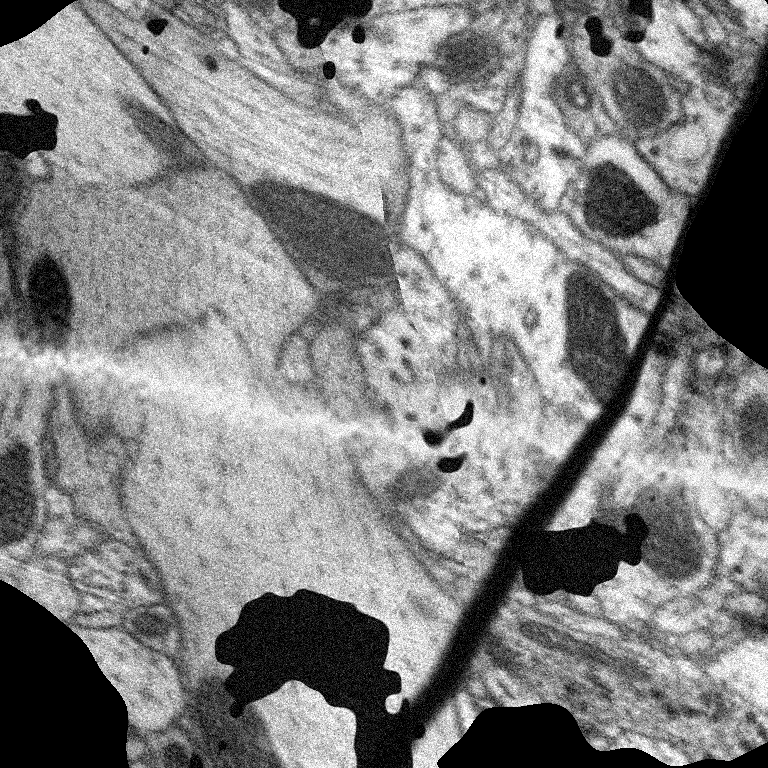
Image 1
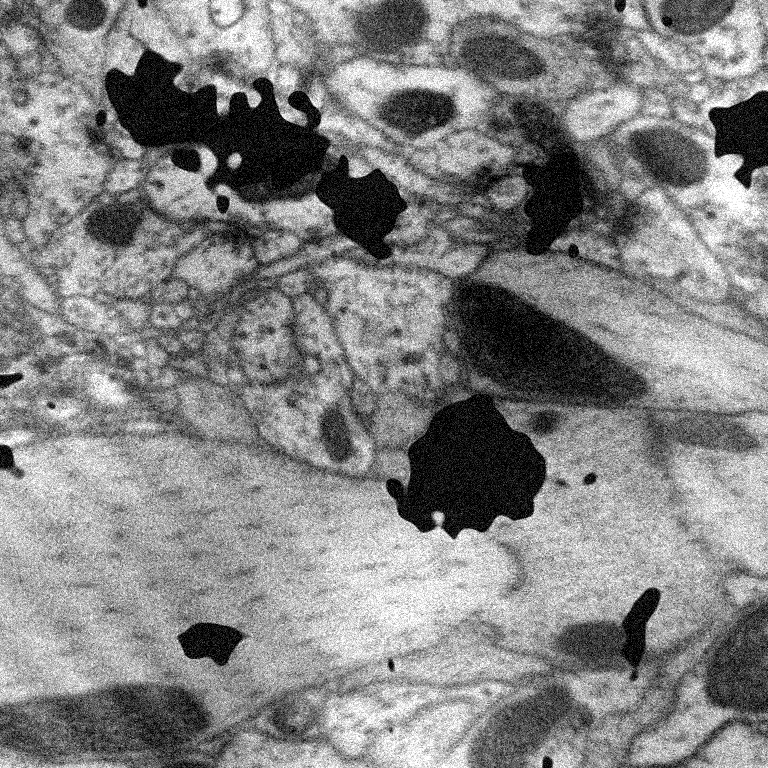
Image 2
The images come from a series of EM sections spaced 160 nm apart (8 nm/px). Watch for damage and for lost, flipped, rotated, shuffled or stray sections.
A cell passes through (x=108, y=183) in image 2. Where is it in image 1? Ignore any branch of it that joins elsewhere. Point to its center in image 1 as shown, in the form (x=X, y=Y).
(x=714, y=508)

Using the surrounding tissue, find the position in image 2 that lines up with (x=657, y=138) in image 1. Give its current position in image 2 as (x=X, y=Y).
(x=440, y=49)

